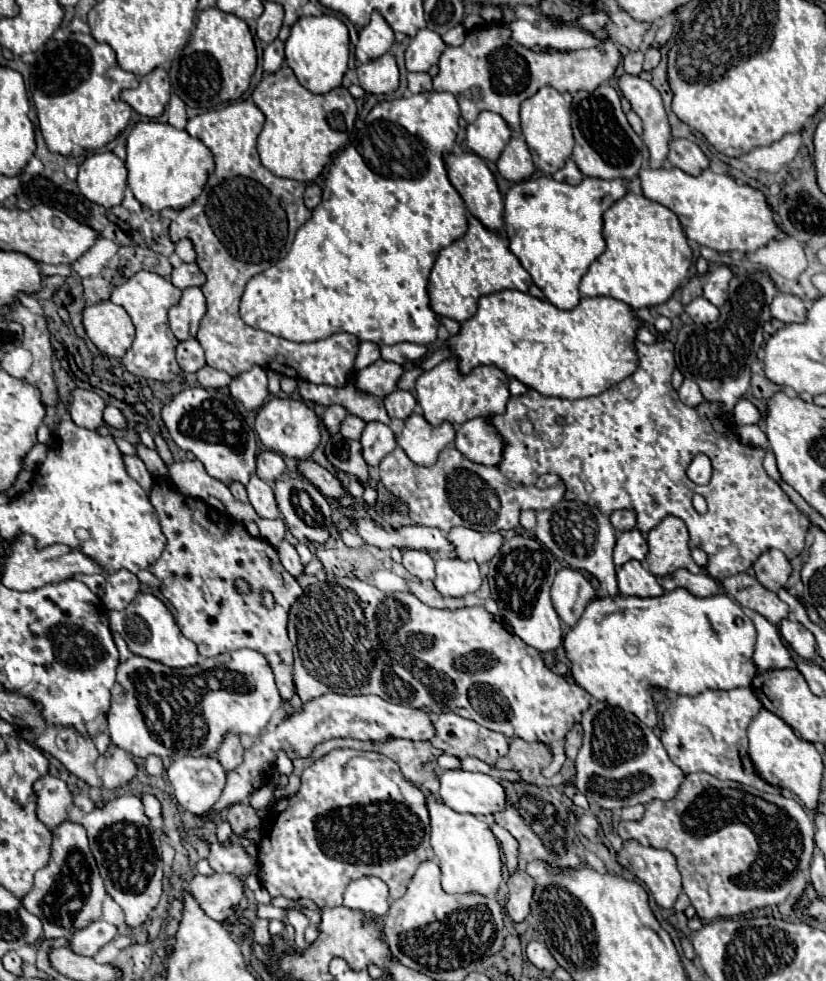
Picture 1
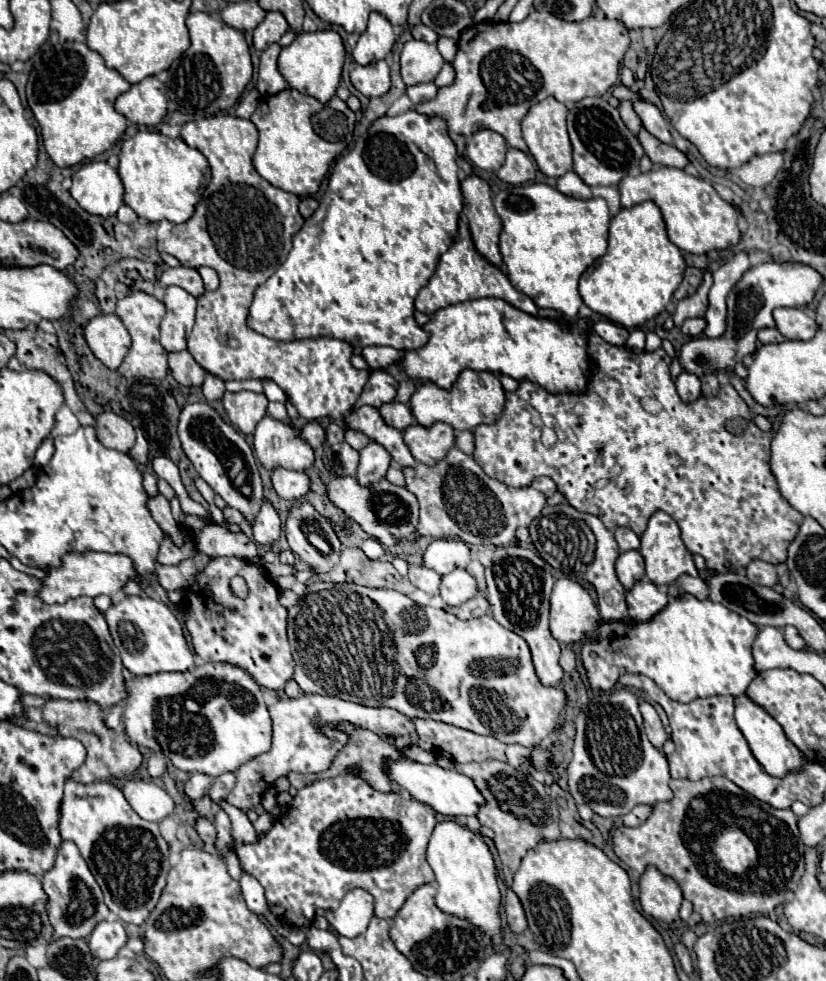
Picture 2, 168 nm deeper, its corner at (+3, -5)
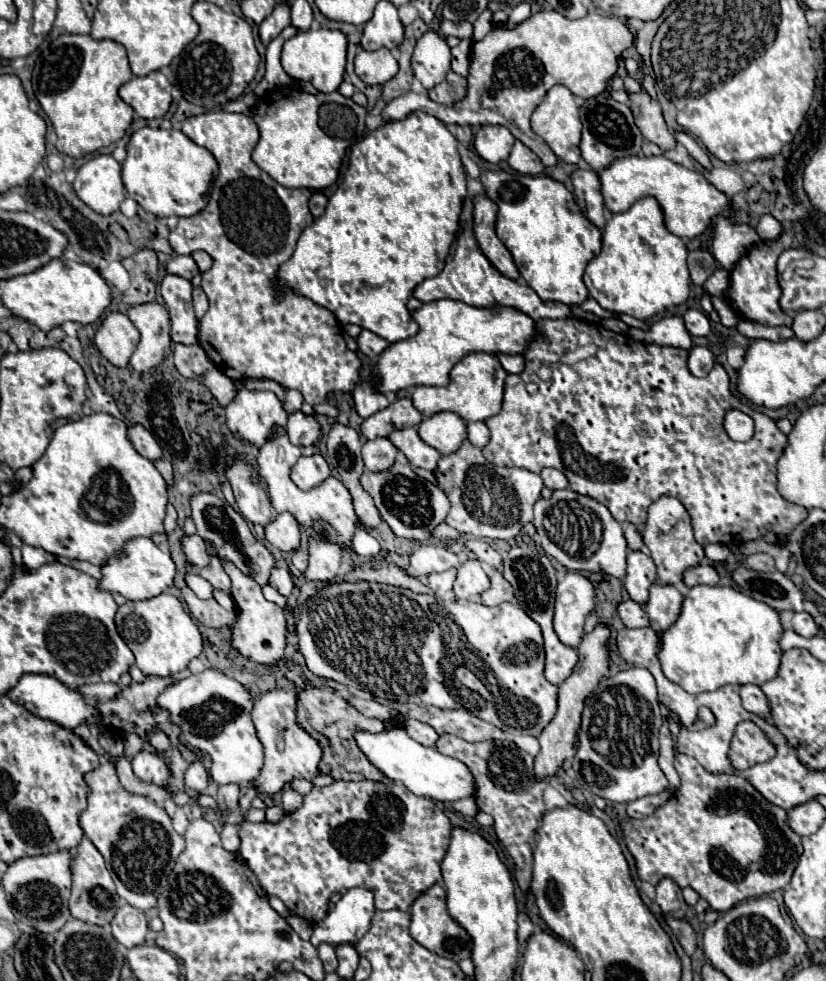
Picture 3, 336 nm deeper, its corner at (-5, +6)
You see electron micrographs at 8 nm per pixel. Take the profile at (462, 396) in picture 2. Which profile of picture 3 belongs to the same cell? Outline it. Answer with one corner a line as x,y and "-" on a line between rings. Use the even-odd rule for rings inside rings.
470,353
450,371
448,387
416,387
412,393
412,403
424,417
430,417
440,411
452,411
458,413
464,421
486,421
488,417
500,411
504,379
506,371
502,369
496,355

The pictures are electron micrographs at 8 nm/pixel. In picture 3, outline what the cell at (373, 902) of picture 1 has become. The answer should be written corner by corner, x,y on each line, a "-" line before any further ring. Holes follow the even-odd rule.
364,887
348,889
334,905
334,909
320,923
314,925
314,935
310,939
312,945
314,947
318,947
318,943
356,945
368,933
368,925
372,923
374,911
376,907
372,891

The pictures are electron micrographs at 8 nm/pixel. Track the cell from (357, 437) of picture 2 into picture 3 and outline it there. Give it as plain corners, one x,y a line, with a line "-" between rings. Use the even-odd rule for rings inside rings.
404,397
396,399
392,405
378,411
376,415
368,417
360,429
366,439
378,439
378,437
388,437
396,429
416,427
422,419
424,419
422,413
418,413
412,401

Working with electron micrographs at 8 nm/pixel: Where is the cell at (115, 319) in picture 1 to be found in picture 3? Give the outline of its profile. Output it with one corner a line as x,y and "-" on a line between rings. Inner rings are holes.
110,313
96,331
96,347
116,367
126,367
140,333
124,313

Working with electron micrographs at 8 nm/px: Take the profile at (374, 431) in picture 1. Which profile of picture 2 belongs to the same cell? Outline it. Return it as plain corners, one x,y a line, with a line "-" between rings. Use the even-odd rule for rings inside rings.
370,442
366,448
360,450
360,466
356,474
358,484
368,486
368,484
380,482
390,462
392,462
392,456
388,454
388,450
376,442

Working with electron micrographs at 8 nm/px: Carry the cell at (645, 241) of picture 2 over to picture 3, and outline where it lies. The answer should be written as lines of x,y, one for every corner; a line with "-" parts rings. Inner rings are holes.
642,197
628,211
612,215
606,223
602,231
602,253
588,263
584,283
604,309
646,321
688,299
690,275
686,257
688,251
682,239
664,227
658,201
654,197

